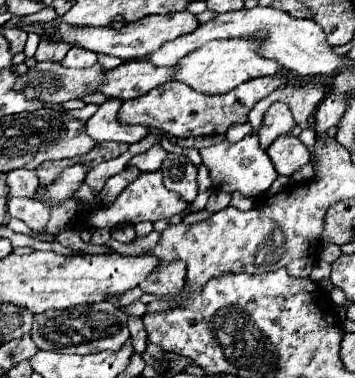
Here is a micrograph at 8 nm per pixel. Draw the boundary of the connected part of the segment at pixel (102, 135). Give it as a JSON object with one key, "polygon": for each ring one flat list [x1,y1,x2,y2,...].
{"polygon":[[108,98,100,110,86,122,86,132,96,140,118,140,126,144,136,144,149,134,149,127,143,125,124,125,118,122,116,112,122,106,120,98]]}

